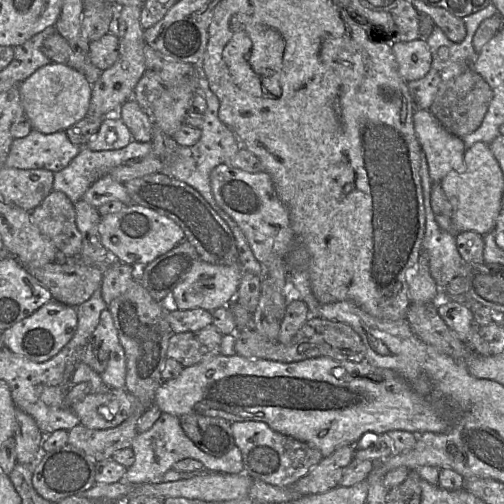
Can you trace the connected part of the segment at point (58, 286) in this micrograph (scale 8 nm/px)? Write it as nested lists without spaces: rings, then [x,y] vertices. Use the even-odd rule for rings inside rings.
[[[72,262],[26,268],[51,293],[54,301],[77,307],[100,288],[104,269]]]

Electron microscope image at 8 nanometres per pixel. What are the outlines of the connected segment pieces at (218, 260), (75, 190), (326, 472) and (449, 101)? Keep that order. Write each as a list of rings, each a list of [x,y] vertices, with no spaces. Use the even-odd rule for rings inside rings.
[[[164,172],[148,174],[124,185],[132,203],[172,219],[183,230],[185,239],[196,249],[198,259],[214,265],[232,265],[238,262],[237,243],[230,227],[192,186]]]
[[[131,141],[117,150],[92,151],[81,147],[78,155],[62,170],[55,172],[53,189],[66,194],[75,204],[83,198],[88,188],[100,177],[128,160],[150,155],[150,142]]]
[[[341,446],[312,467],[292,488],[302,496],[327,492],[339,485],[345,468],[354,458],[354,446]]]
[[[468,69],[440,85],[429,111],[446,130],[462,138],[481,126],[492,98],[489,84],[473,69]]]

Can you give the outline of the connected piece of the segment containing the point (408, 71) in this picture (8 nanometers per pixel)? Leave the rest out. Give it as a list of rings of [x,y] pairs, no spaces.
[[[426,39],[409,42],[392,40],[391,47],[398,65],[398,71],[406,82],[423,78],[430,70],[432,54]]]

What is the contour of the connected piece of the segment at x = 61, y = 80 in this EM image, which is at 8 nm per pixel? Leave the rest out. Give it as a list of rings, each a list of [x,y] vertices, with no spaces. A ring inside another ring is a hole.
[[[50,63],[19,84],[24,114],[32,129],[43,134],[65,131],[88,115],[92,85],[86,77],[63,64]]]

